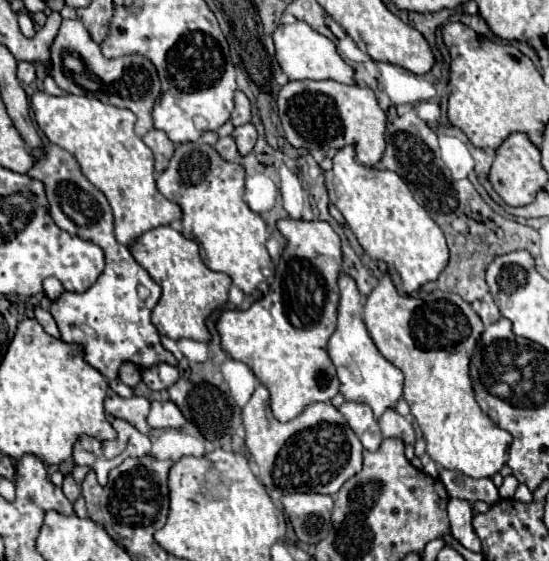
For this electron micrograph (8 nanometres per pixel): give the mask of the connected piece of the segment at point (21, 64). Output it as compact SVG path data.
M18 61L18 73L16 73L18 81L20 83L32 83L34 77L36 77L36 69L32 63L26 63L26 61Z

